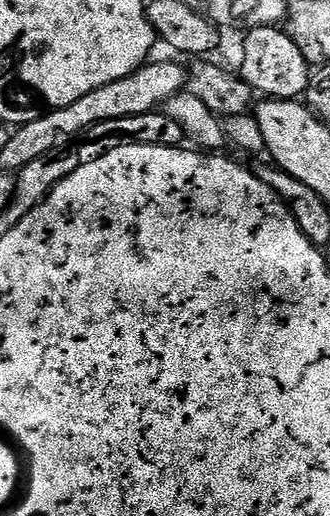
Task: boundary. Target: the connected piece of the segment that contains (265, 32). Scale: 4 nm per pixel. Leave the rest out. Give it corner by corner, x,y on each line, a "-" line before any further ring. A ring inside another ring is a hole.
266,26
245,32
243,63
238,73
257,94
275,100
297,100
310,85
312,67
285,30
277,26

